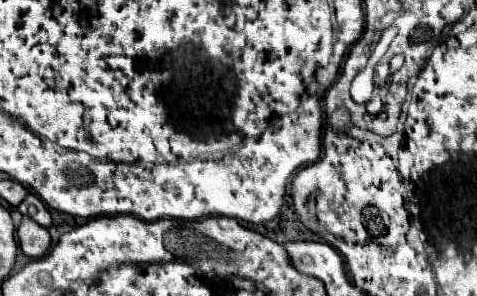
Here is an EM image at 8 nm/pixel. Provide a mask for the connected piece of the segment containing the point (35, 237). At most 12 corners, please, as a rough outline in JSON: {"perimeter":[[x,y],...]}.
{"perimeter":[[22,219],[18,243],[24,255],[42,257],[50,235],[32,219]]}

